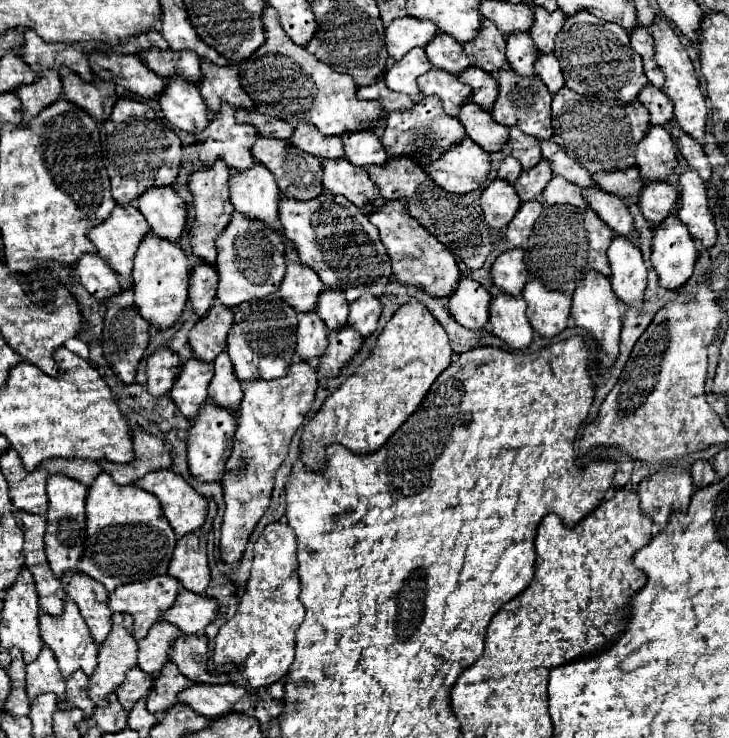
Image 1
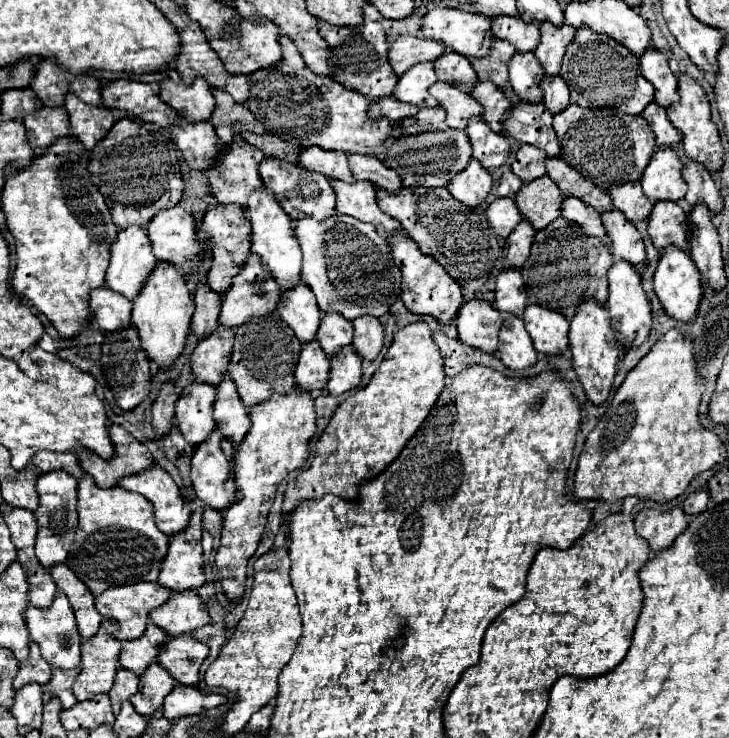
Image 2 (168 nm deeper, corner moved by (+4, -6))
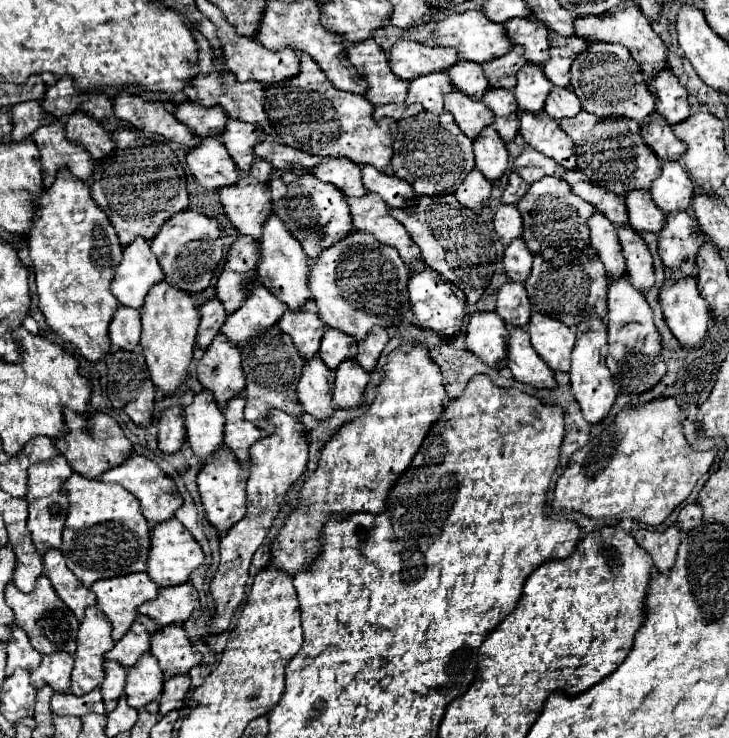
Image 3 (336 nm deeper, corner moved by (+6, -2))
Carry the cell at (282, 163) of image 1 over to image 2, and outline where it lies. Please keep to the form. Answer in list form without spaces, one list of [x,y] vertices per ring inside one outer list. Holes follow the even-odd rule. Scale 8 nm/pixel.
[[[264,159],[260,163],[260,177],[264,181],[264,187],[274,195],[274,199],[280,203],[280,207],[292,217],[292,219],[304,219],[314,217],[318,221],[324,221],[332,215],[336,215],[336,193],[328,181],[328,177],[320,173],[310,173],[308,169],[292,163],[284,163],[280,159]]]

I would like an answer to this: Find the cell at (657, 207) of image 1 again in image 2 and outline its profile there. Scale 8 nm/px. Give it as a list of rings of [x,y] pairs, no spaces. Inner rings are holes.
[[[660,201],[654,205],[648,219],[648,235],[658,251],[674,245],[682,251],[690,251],[688,245],[690,221],[678,203]]]

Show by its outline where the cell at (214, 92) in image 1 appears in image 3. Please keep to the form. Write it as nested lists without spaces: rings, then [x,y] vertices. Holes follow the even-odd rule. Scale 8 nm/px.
[[[228,117],[228,123],[222,133],[222,143],[226,145],[230,157],[238,165],[238,169],[248,171],[252,161],[254,161],[254,145],[264,141],[266,133],[252,123],[242,123],[242,121],[232,121]]]

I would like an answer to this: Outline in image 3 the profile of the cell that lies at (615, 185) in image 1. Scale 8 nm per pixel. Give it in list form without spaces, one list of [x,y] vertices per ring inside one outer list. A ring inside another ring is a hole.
[[[630,191],[624,197],[630,225],[636,231],[660,231],[664,223],[664,213],[654,205],[650,191]]]

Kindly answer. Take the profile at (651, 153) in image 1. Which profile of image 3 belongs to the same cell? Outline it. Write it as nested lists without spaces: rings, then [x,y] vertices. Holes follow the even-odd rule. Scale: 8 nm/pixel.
[[[664,161],[660,167],[660,177],[650,185],[654,203],[664,211],[686,211],[690,197],[694,195],[694,185],[678,161]]]

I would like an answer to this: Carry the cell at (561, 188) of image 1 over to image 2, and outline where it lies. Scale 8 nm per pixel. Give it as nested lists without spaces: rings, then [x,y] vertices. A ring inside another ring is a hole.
[[[566,197],[564,205],[562,205],[562,215],[568,221],[580,225],[586,235],[598,237],[598,239],[604,241],[604,245],[610,245],[610,239],[606,235],[606,229],[602,225],[602,219],[600,219],[600,211],[592,209],[590,205],[586,205],[584,201],[580,201],[576,197]]]

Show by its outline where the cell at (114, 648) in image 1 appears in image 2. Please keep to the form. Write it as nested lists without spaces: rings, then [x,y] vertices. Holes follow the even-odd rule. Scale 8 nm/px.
[[[104,619],[98,633],[92,639],[82,641],[80,675],[72,685],[72,693],[78,701],[92,699],[98,693],[108,693],[114,675],[120,669],[120,641],[112,635],[116,629],[114,619]]]

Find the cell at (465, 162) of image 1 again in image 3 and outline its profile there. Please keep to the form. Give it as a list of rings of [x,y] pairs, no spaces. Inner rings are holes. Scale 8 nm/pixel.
[[[472,169],[454,195],[460,201],[460,205],[480,211],[484,203],[490,199],[490,191],[492,191],[490,181],[478,169]]]

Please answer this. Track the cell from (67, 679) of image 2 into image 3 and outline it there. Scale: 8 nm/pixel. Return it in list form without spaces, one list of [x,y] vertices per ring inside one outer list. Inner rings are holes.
[[[68,653],[46,655],[38,669],[30,672],[30,681],[34,688],[49,685],[56,693],[70,691],[70,673],[74,669],[74,657]]]

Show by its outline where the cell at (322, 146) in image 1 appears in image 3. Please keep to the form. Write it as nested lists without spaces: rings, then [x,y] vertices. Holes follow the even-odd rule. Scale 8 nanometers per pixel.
[[[324,157],[322,163],[316,165],[310,173],[324,183],[332,183],[348,197],[360,197],[366,193],[360,165],[354,165],[354,161],[346,161],[344,157]]]

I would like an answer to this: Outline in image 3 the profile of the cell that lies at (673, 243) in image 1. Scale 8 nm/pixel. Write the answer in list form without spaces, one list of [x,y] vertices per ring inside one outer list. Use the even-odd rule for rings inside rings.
[[[680,277],[660,289],[660,305],[666,325],[684,347],[698,347],[710,325],[710,307],[702,299],[696,279]]]

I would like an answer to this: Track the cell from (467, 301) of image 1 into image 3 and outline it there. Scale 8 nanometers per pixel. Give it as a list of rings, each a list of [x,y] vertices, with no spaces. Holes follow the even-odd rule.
[[[474,311],[468,315],[466,347],[490,367],[496,367],[506,357],[506,337],[506,323],[496,311]]]

